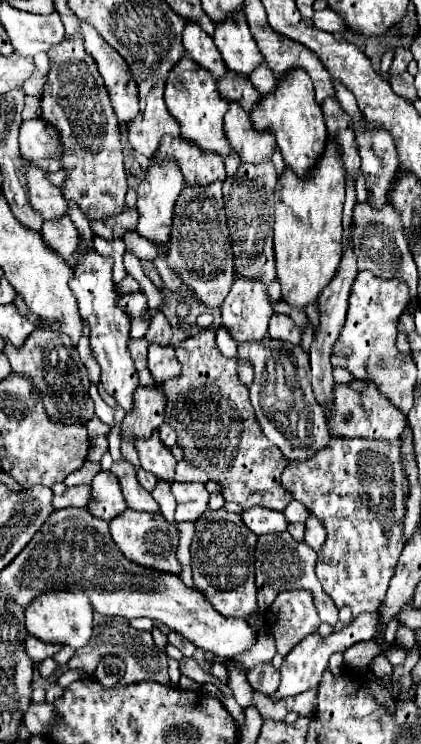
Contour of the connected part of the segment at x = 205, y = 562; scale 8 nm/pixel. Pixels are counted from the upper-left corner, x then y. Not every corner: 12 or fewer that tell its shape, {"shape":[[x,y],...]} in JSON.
{"shape":[[206,509],[190,545],[196,587],[224,617],[258,611],[254,535]]}

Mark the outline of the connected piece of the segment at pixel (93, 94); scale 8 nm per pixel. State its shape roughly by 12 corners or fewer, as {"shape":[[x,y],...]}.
{"shape":[[80,35],[52,47],[40,119],[62,139],[62,195],[124,211],[120,131]]}

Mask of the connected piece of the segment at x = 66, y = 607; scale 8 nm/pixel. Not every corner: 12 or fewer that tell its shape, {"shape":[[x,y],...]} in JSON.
{"shape":[[48,591],[26,611],[44,643],[80,649],[93,633],[84,593]]}

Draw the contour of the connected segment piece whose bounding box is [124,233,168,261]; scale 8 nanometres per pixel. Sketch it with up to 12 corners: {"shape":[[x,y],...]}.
{"shape":[[138,233],[126,235],[124,243],[138,259],[154,261],[168,255]]}

